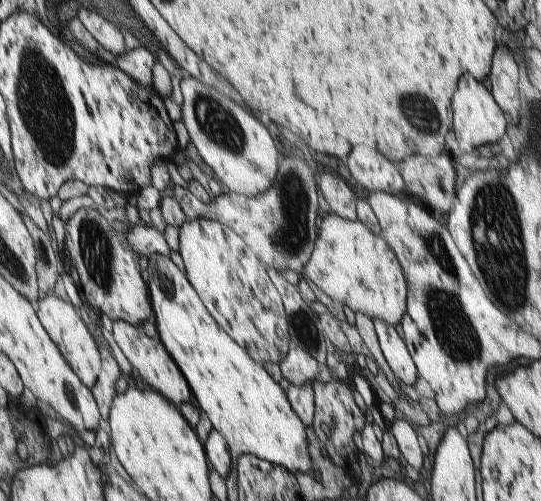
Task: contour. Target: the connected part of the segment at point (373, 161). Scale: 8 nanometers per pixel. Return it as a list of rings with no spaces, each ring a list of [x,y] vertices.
[[[371,146],[353,147],[353,155],[349,155],[344,163],[356,185],[365,193],[383,192],[395,196],[403,191],[404,183],[396,166]]]

